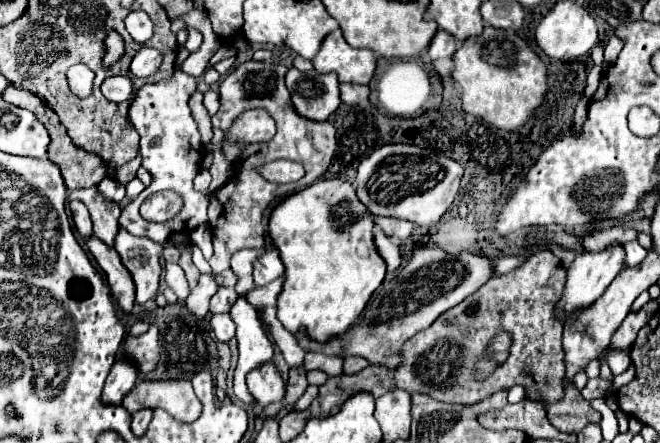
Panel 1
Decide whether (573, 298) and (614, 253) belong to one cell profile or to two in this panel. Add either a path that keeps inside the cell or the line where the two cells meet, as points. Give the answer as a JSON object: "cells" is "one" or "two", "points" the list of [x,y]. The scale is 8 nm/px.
{"cells":"one","points":[[593,276],[609,268]]}

